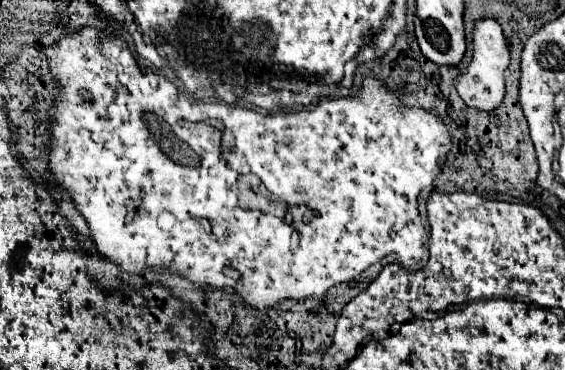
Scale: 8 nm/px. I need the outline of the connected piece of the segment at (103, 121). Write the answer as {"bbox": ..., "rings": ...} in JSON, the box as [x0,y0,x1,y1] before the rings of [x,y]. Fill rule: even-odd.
{"bbox":[45,25,451,311],"rings":[[[85,25],[75,33],[61,35],[57,43],[45,47],[49,71],[59,89],[59,95],[53,101],[55,107],[49,109],[51,137],[49,137],[47,169],[53,175],[55,183],[61,185],[71,195],[75,207],[85,217],[95,249],[103,259],[113,261],[123,271],[135,275],[139,275],[141,269],[167,269],[171,273],[189,279],[197,289],[231,287],[245,301],[247,307],[257,311],[267,311],[281,301],[319,299],[333,285],[353,281],[357,275],[361,275],[379,259],[383,262],[383,257],[387,255],[393,255],[395,257],[393,263],[409,269],[408,272],[425,267],[429,259],[430,226],[425,216],[425,206],[419,205],[417,209],[417,195],[421,187],[433,185],[433,181],[439,177],[441,165],[451,149],[447,125],[439,115],[421,107],[413,107],[413,109],[407,107],[397,99],[397,95],[383,81],[375,77],[363,79],[363,89],[361,95],[357,97],[339,97],[333,101],[321,101],[313,111],[299,111],[299,113],[261,115],[245,107],[191,103],[183,93],[177,93],[177,87],[165,75],[159,75],[155,71],[143,73],[135,63],[127,47],[127,41],[123,41],[113,33],[105,33],[105,35],[109,35],[109,43],[105,43],[105,47],[97,47],[97,27]],[[273,199],[277,199],[281,211],[279,207],[267,211],[269,205],[271,207],[275,205]],[[225,267],[235,269],[239,275],[223,275]]]}

